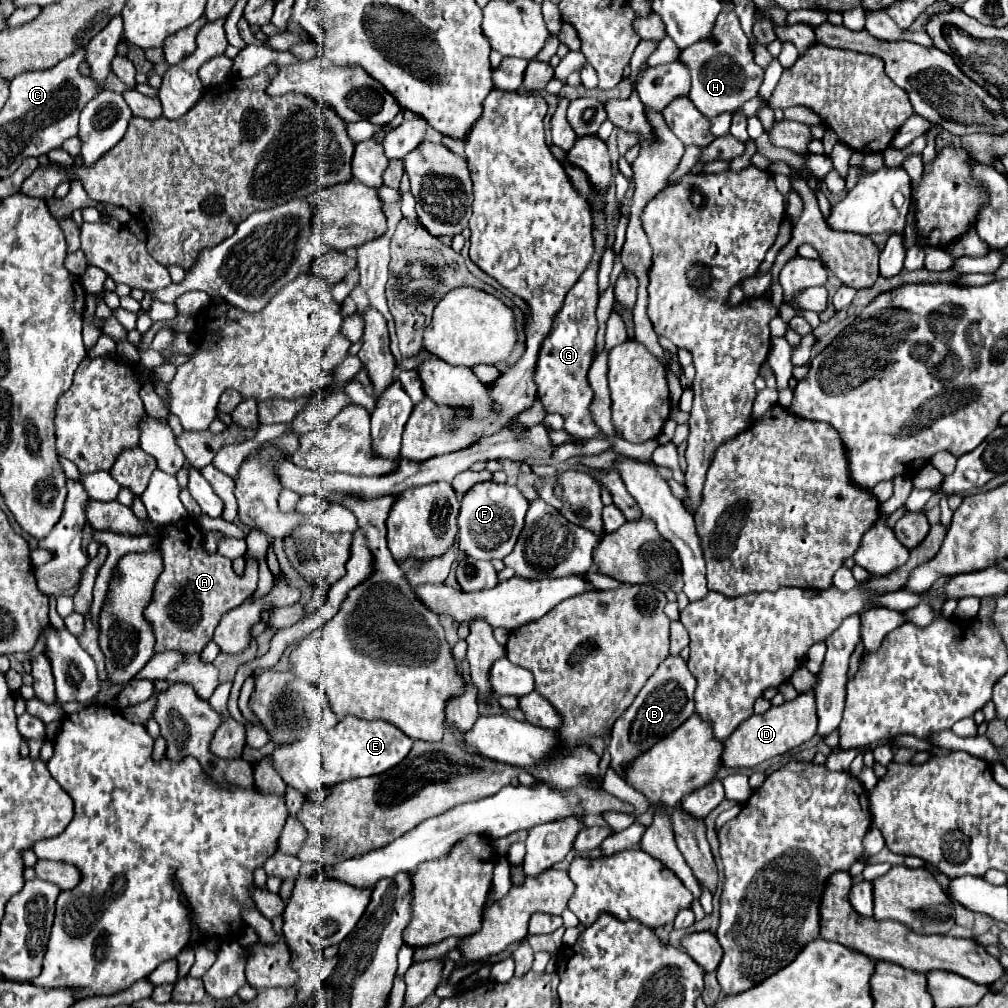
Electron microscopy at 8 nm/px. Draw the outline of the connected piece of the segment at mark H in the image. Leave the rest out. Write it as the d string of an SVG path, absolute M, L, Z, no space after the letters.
M723 10L717 16L717 22L715 22L715 30L713 30L713 38L711 40L703 40L699 44L693 44L693 46L681 50L679 60L681 60L681 64L687 64L687 68L691 72L691 90L689 90L687 96L691 98L691 102L695 104L695 108L699 108L699 112L705 118L715 118L715 116L719 116L723 112L735 112L747 100L751 100L751 98L757 96L759 86L763 82L763 70L755 64L753 52L751 52L749 42L747 42L747 36L741 34L739 18L737 18L737 14L733 10Z

